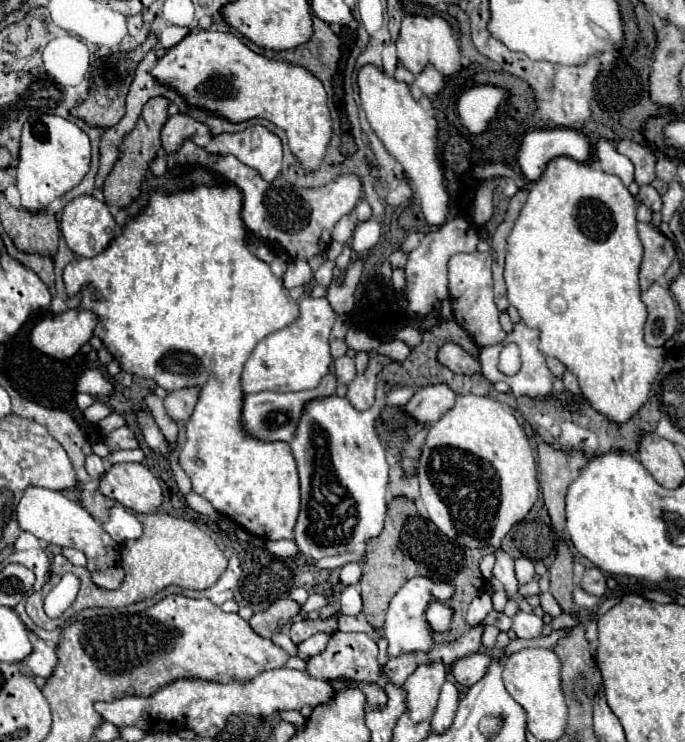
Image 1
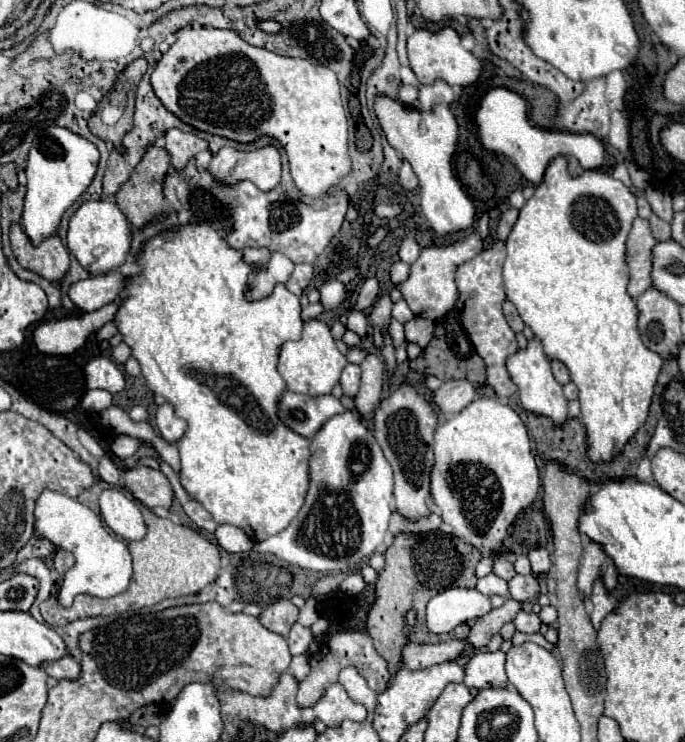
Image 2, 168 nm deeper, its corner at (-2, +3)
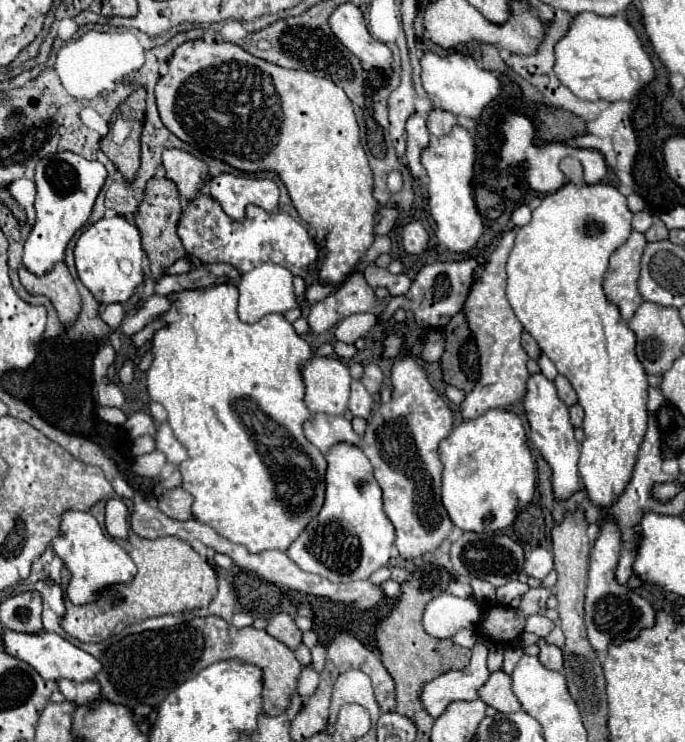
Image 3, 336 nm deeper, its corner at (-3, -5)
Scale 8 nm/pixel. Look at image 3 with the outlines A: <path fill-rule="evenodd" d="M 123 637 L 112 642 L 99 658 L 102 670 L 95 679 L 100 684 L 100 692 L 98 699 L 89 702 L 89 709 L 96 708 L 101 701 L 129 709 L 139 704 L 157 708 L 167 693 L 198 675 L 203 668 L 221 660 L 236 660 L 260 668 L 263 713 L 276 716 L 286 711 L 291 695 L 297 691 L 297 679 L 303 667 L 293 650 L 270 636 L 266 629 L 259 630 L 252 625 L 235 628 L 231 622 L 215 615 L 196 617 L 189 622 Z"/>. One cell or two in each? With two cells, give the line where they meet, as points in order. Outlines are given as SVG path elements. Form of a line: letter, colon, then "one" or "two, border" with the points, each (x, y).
A: one

